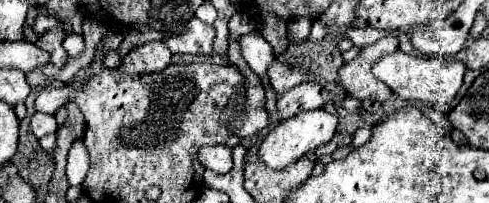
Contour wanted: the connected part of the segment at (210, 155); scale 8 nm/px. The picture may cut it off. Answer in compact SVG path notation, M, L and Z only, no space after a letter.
M207 146L199 150L199 162L217 172L217 174L227 174L233 168L233 158L231 158L231 148L229 146Z

